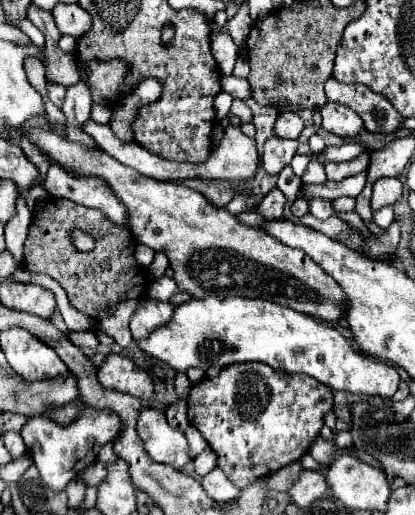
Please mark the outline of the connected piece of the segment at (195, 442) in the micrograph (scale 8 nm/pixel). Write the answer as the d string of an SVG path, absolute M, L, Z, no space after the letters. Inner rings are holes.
M187 427L185 435L187 435L187 443L189 443L187 453L189 453L191 459L195 459L207 447L207 441L203 439L203 435L199 435L199 431L195 431L195 427Z

